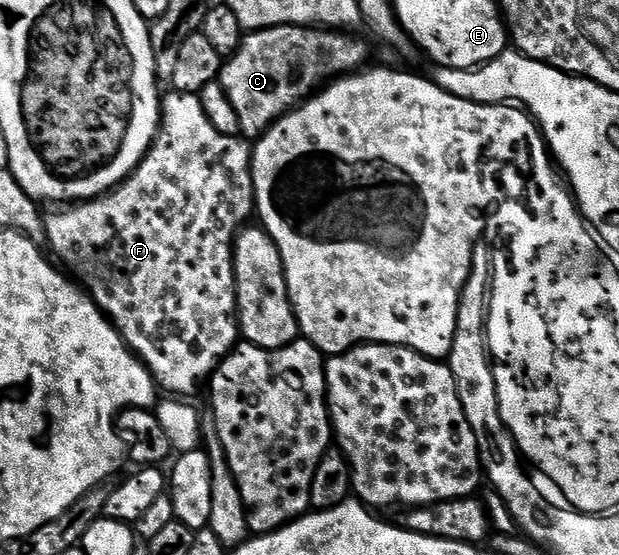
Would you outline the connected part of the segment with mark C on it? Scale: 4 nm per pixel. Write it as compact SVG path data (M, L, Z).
M281 24L243 35L242 45L223 63L220 73L224 94L240 118L241 135L247 141L257 141L274 121L293 112L327 82L357 73L367 63L366 44L354 35L358 34L301 24Z

